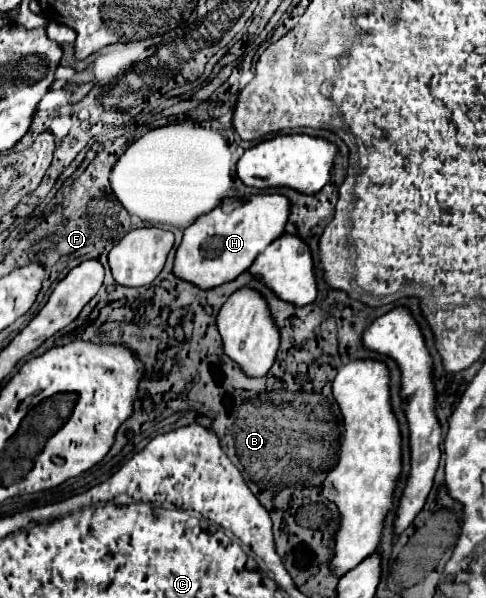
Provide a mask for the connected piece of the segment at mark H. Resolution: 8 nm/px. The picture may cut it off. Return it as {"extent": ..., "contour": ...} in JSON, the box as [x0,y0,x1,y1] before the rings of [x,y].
{"extent":[173,193,289,291],"contour":[[[277,193],[251,195],[239,201],[229,213],[225,211],[225,205],[227,201],[189,225],[183,231],[183,241],[175,253],[173,275],[201,291],[225,285],[247,271],[255,257],[283,233],[289,217],[289,199]]]}

